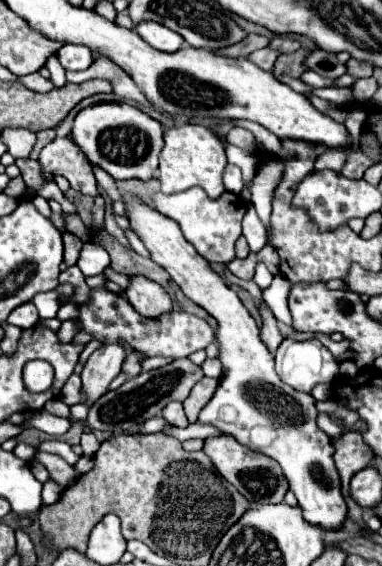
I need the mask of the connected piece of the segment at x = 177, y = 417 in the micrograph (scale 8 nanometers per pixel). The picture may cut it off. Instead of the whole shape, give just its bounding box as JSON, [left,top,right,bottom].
[162,401,188,427]

